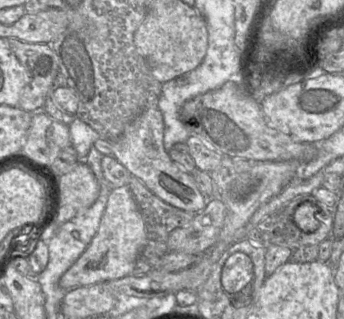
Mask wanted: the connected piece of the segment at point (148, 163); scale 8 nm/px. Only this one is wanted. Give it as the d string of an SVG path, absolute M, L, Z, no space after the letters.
M151 107L131 121L118 140L111 141L113 157L165 203L186 212L199 213L207 205L207 198L199 191L191 174L171 160L163 138L162 113L158 107Z

